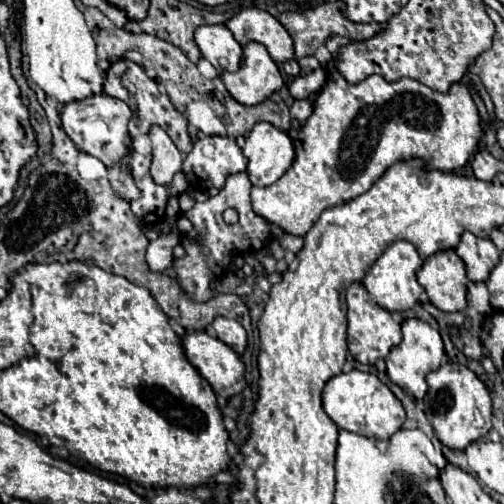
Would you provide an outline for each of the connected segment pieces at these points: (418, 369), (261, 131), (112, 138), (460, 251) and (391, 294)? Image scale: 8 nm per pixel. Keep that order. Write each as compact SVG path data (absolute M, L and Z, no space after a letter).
M410 318L402 322L402 342L390 350L386 356L386 374L388 378L398 384L404 392L412 394L414 398L424 398L428 384L426 384L426 374L440 368L442 358L444 358L444 344L440 334L426 322L418 318Z
M258 122L242 148L248 168L246 174L254 186L274 184L294 162L294 144L290 136L268 122Z
M96 94L96 96L84 98L84 100L66 104L60 118L62 118L64 132L76 144L76 148L80 152L86 152L86 154L98 158L106 166L108 180L110 180L110 186L114 188L116 196L126 202L136 200L140 196L140 190L134 184L130 168L124 164L124 158L132 152L132 140L128 134L128 120L132 118L132 110L122 100L116 100L108 94Z
M470 232L462 234L462 240L454 250L460 256L460 260L466 264L466 272L472 282L486 282L492 268L500 260L500 252L492 244L492 240L476 238Z
M398 240L392 246L388 246L384 250L384 254L374 262L374 266L368 270L366 278L362 280L362 284L366 286L370 298L378 306L386 308L388 312L404 312L404 310L410 310L418 302L420 294L424 292L416 280L416 272L420 270L420 266L422 266L422 258L418 256L414 244L410 244L406 240Z

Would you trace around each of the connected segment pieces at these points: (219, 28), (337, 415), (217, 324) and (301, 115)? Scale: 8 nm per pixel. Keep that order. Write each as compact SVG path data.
M224 24L202 26L194 34L202 56L218 68L218 72L236 72L242 60L242 46L234 40Z
M352 370L348 374L338 374L326 382L322 392L322 404L326 414L336 422L338 428L348 432L358 432L360 436L370 436L376 440L388 440L406 420L406 412L400 400L390 392L390 388L378 380L378 376Z
M216 316L212 322L218 340L222 340L226 346L230 346L236 354L242 354L246 348L246 332L240 322L224 316Z
M296 100L290 108L290 114L292 114L292 118L304 122L312 114L312 102L310 100Z

